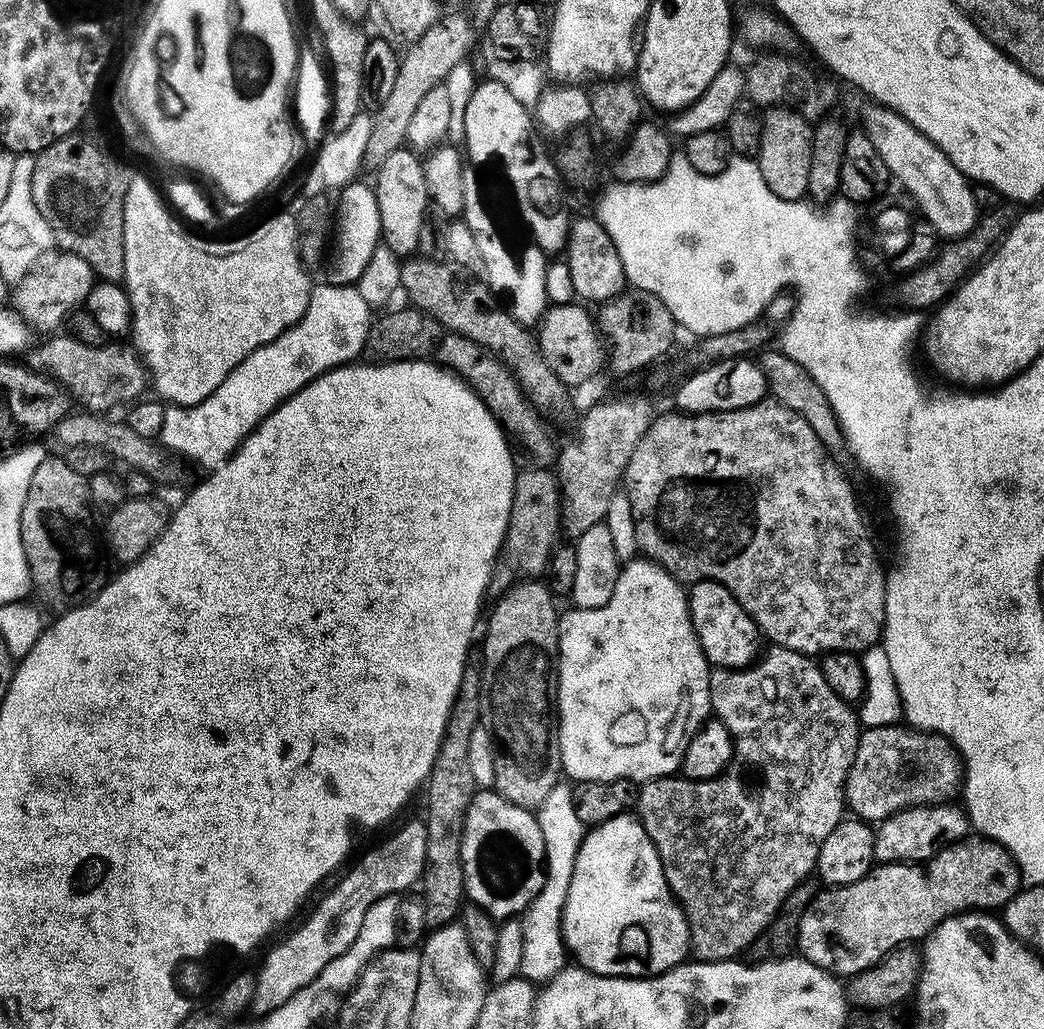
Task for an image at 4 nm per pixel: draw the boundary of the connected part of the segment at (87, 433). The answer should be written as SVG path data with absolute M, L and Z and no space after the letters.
M76 410L62 417L54 425L56 440L61 444L61 449L67 450L85 444L86 446L98 446L109 453L113 461L121 460L129 469L136 469L151 476L153 481L168 480L176 472L176 464L167 460L165 449L155 439L148 439L135 433L123 419L111 420L108 414Z

